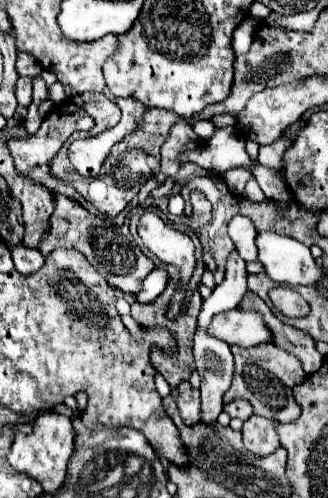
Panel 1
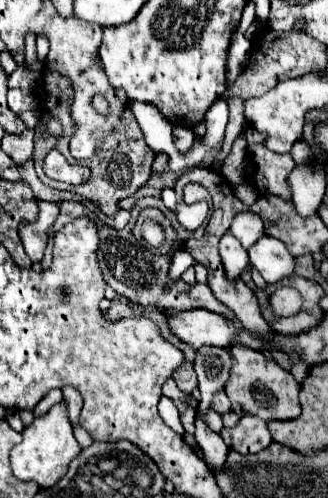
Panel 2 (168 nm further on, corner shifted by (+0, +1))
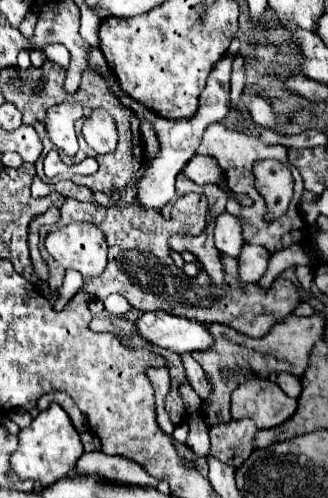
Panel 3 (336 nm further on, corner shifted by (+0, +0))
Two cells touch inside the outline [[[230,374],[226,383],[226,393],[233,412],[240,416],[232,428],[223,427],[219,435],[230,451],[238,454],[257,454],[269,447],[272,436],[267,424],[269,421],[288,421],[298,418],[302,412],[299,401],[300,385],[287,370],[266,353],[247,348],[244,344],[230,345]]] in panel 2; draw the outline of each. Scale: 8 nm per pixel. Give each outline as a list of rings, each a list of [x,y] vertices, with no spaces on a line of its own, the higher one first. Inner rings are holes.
[[[244,344],[230,345],[230,374],[226,393],[230,406],[237,416],[257,416],[265,422],[288,421],[298,418],[302,412],[299,401],[300,385],[287,370],[266,353],[247,348]]]
[[[242,415],[235,426],[223,427],[218,434],[230,451],[243,455],[257,454],[272,442],[267,424],[257,416]]]

